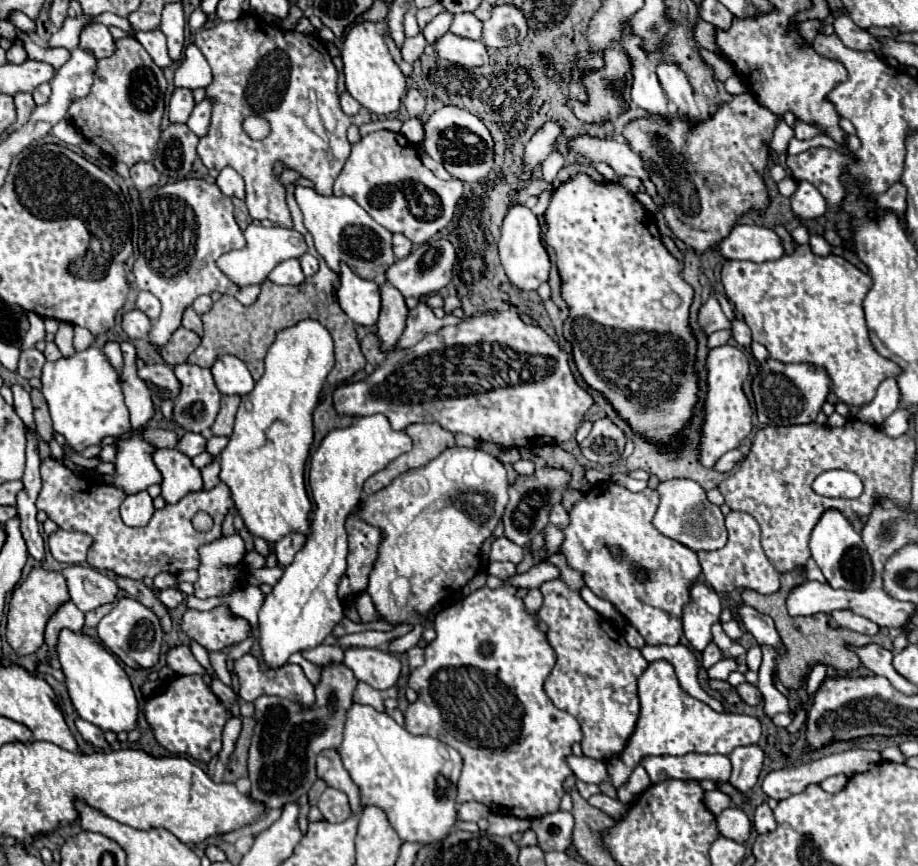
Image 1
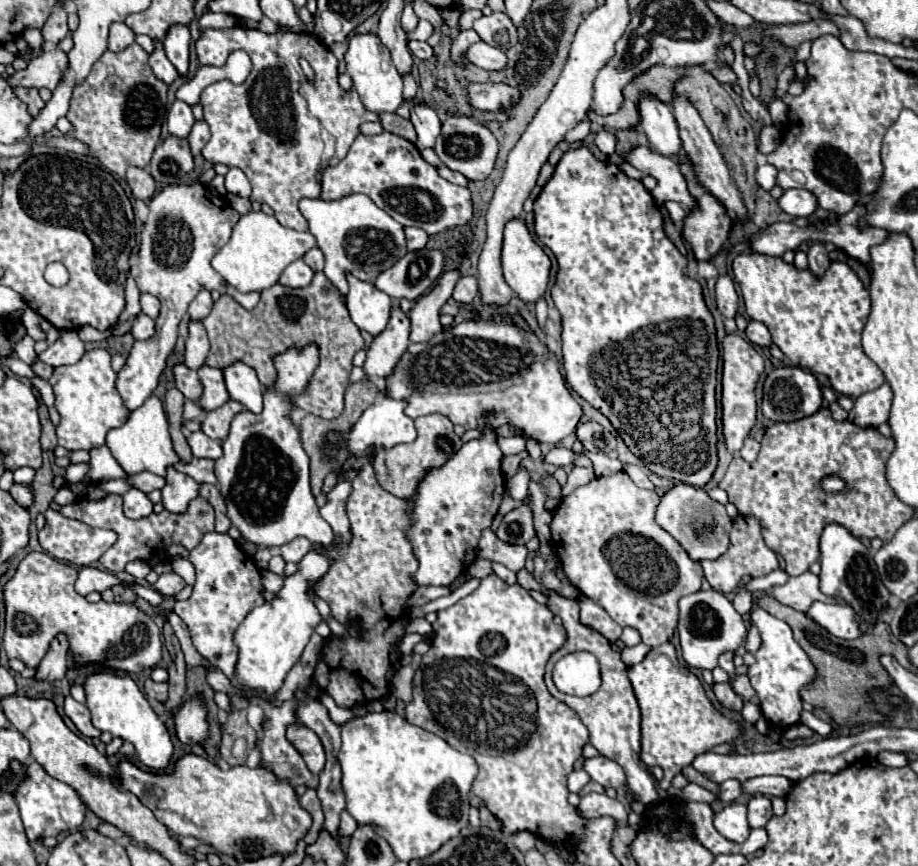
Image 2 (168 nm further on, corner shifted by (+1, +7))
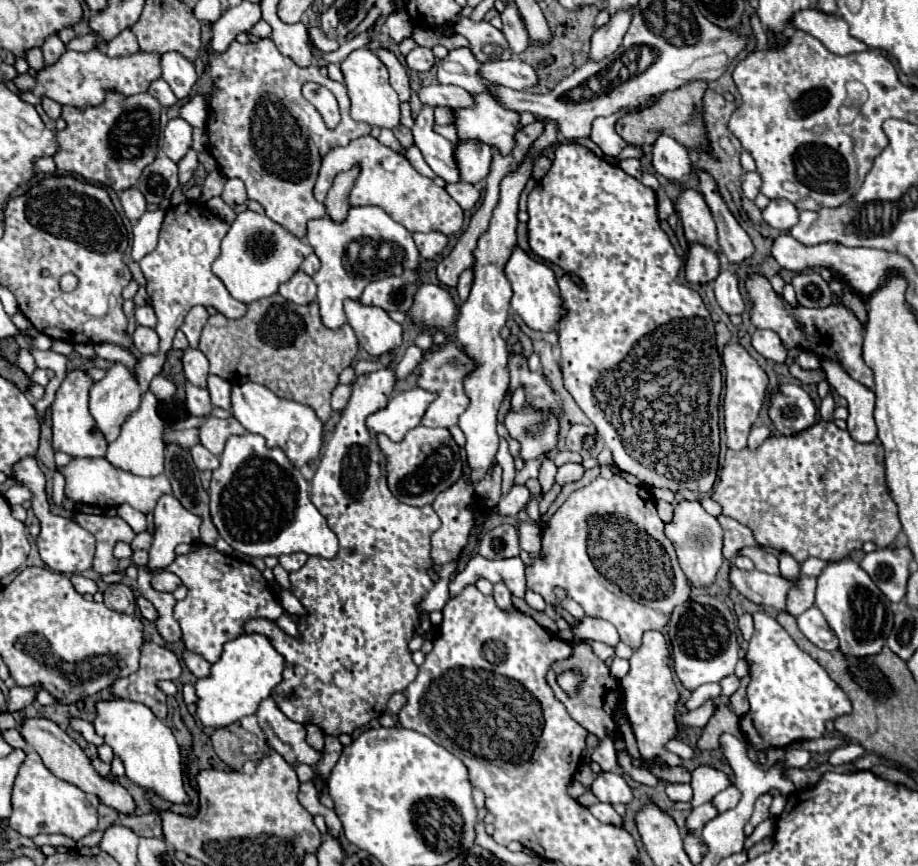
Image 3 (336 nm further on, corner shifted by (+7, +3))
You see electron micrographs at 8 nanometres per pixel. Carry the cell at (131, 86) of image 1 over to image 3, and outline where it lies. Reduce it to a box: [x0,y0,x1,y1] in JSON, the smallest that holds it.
[54,93,160,193]

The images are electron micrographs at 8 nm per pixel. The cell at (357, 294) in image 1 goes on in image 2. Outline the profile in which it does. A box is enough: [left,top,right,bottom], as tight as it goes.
[346,273,392,335]

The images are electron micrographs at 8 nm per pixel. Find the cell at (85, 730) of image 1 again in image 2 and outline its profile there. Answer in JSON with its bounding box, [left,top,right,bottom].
[64,697,100,737]

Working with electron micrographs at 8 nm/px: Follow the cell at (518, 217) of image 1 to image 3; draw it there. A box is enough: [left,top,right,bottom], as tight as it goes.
[506,247,566,331]

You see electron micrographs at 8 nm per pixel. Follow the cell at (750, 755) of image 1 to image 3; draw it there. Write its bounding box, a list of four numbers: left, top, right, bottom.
[686,801,718,835]

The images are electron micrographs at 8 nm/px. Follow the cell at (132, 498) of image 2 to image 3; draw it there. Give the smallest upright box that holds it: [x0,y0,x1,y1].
[118,505,146,533]

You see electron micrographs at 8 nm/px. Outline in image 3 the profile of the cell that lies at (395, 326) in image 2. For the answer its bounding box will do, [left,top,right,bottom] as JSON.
[244,367,440,737]

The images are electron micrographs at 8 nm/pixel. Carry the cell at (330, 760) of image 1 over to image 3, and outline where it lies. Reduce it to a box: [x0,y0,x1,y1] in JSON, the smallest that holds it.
[256,697,322,767]

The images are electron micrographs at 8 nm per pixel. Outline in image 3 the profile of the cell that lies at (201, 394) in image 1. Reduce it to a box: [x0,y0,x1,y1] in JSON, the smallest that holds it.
[208,375,232,409]

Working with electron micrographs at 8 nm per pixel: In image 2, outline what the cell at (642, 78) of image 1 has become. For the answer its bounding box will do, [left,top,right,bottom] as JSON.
[638,97,682,157]

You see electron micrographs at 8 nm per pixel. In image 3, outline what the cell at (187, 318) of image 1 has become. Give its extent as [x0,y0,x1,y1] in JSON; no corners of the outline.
[182,349,208,389]

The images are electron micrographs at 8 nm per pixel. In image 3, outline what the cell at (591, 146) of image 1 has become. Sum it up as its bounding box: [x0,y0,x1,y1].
[676,189,722,255]

